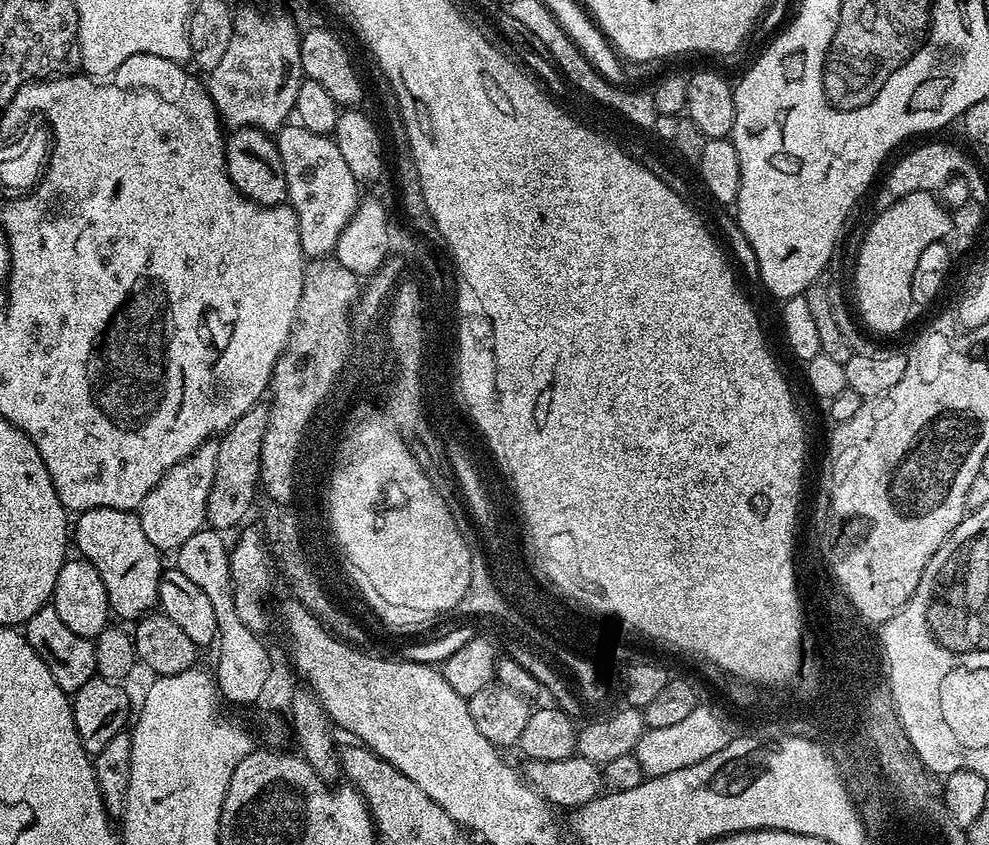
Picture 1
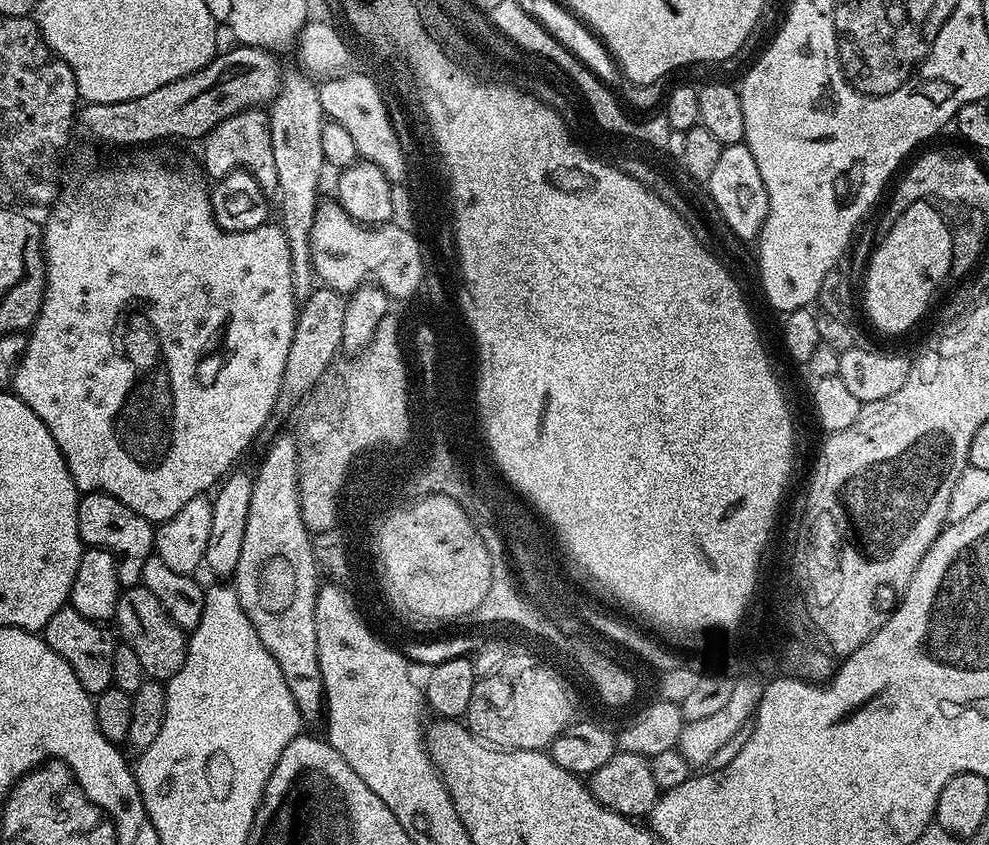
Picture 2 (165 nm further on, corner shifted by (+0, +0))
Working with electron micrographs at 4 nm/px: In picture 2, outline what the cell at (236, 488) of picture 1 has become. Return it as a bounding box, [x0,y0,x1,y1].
[276,286,348,416]

